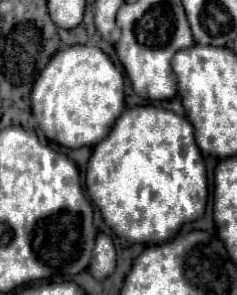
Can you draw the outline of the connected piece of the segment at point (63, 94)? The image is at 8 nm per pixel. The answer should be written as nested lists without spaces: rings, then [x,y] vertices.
[[[90,45],[60,49],[44,67],[32,87],[32,113],[44,135],[70,149],[92,147],[118,119],[124,109],[124,79],[104,51]]]

